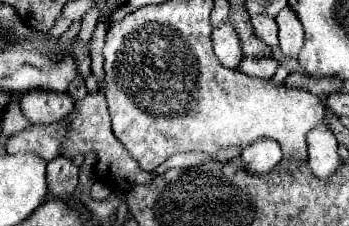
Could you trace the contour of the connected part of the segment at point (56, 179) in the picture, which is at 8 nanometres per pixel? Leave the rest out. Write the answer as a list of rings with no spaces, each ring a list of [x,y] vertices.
[[[57,156],[47,164],[47,184],[49,184],[49,194],[51,196],[65,196],[65,193],[75,192],[79,176],[79,168],[71,162],[71,158]]]

